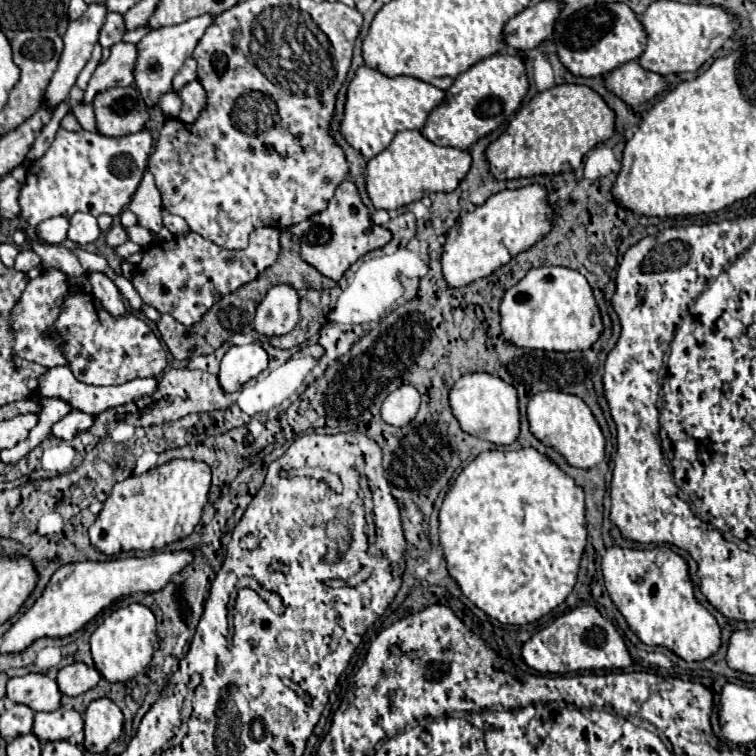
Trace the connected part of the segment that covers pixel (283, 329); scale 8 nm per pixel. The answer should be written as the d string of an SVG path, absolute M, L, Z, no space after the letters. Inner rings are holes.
M276 285L256 307L252 327L264 337L278 337L290 333L298 319L298 293L290 285Z

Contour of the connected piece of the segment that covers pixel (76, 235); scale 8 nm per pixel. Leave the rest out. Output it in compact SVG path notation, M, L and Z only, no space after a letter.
M74 213L70 217L70 229L68 229L68 239L78 243L78 245L86 245L96 241L100 235L96 217L88 215L88 213Z

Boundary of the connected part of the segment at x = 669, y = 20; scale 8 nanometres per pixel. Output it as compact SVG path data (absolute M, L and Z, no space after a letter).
M656 1L642 15L642 25L648 31L648 47L638 63L648 71L670 75L698 71L736 33L740 21L718 5Z

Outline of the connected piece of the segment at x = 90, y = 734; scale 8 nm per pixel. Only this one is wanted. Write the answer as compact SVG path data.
M96 699L84 715L84 747L90 753L104 753L122 733L122 711L110 699Z

